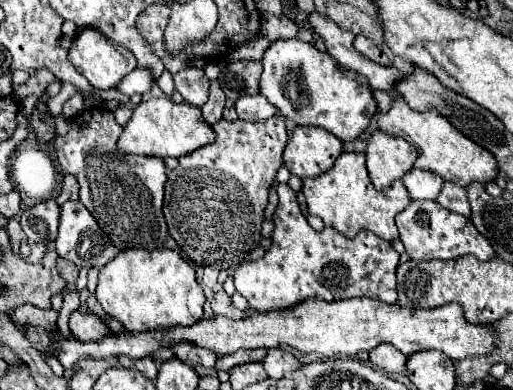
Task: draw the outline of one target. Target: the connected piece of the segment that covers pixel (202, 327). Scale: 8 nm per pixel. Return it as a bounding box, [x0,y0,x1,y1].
[21,299,495,367]

